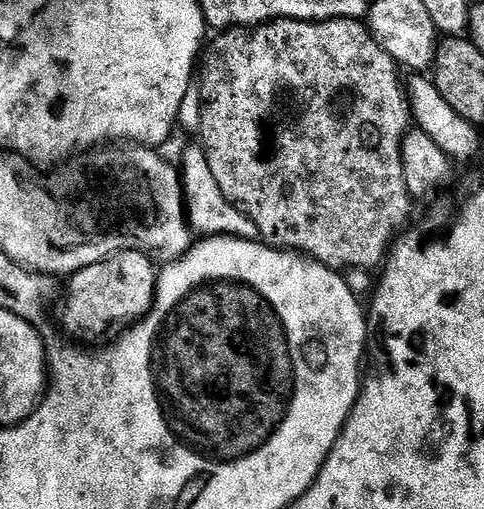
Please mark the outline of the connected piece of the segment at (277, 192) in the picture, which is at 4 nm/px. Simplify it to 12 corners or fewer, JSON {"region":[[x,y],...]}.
{"region":[[358,19],[224,31],[218,195],[276,249],[376,267],[394,67]]}

